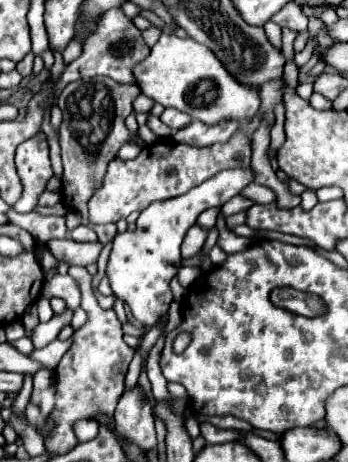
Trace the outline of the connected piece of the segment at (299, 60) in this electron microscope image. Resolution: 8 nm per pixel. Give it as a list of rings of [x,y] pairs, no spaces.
[[[309,40],[300,53],[296,53],[294,56],[294,61],[297,66],[301,67],[306,64],[312,56],[313,50],[316,47],[316,40]]]

